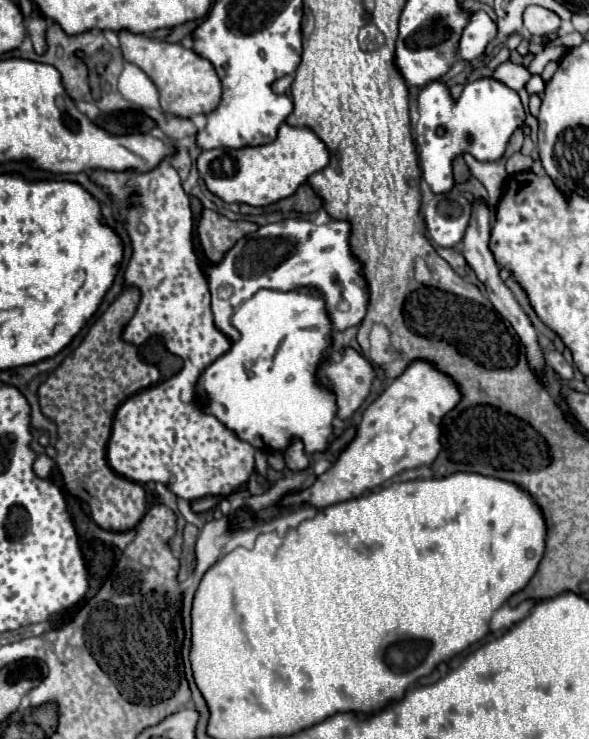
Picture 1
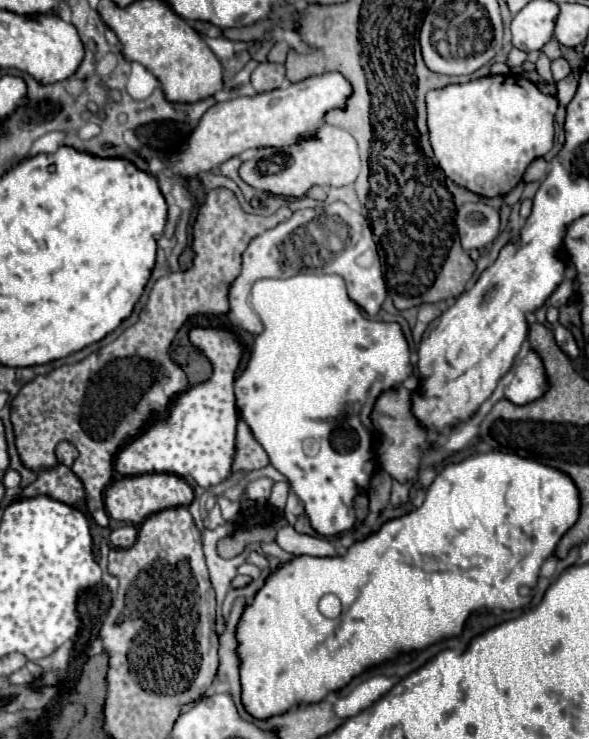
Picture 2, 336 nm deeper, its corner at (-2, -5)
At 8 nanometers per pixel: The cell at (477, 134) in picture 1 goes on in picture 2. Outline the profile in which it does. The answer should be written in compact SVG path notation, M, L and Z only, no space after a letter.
M484 76L466 84L452 84L432 90L426 96L426 108L432 152L438 158L446 178L480 196L494 198L508 194L522 180L528 164L544 156L554 144L554 112L558 108L558 100L542 94L530 80L522 76Z

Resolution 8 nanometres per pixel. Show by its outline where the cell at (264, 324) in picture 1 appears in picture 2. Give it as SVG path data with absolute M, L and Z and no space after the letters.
M298 274L286 280L258 280L252 288L252 306L258 312L264 330L254 338L252 342L252 350L250 350L250 360L246 364L246 368L240 372L240 376L234 382L234 396L236 396L236 410L238 410L238 418L244 420L248 424L248 428L252 430L254 438L258 440L258 444L266 450L270 464L282 472L286 476L286 480L290 482L292 490L298 494L298 498L304 502L304 510L312 522L312 528L318 534L340 534L346 532L354 526L354 496L358 492L364 492L370 476L374 474L376 462L374 452L372 452L372 424L370 424L370 410L374 406L374 400L380 392L394 388L396 384L400 384L402 380L406 380L408 376L412 376L412 364L410 364L410 350L408 350L408 342L402 334L402 328L398 324L388 324L388 322L372 322L368 318L364 318L364 314L360 314L360 308L348 298L346 294L346 286L344 280L340 276L330 276L330 274Z

